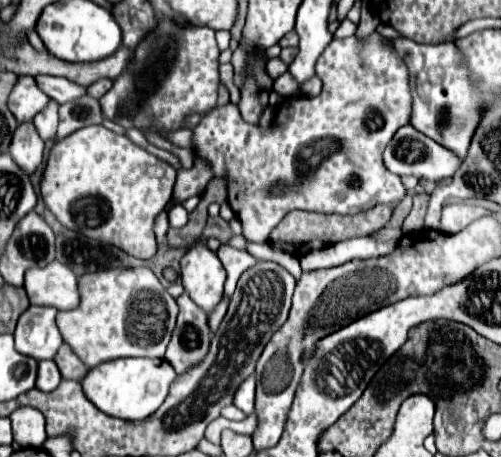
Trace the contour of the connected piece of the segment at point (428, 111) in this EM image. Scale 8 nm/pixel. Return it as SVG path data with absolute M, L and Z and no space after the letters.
M396 38L394 48L398 54L404 54L410 70L410 88L414 98L410 124L462 160L474 128L480 122L480 94L470 86L470 80L466 80L466 70L460 66L460 54L456 46L452 42L418 44L408 38Z

